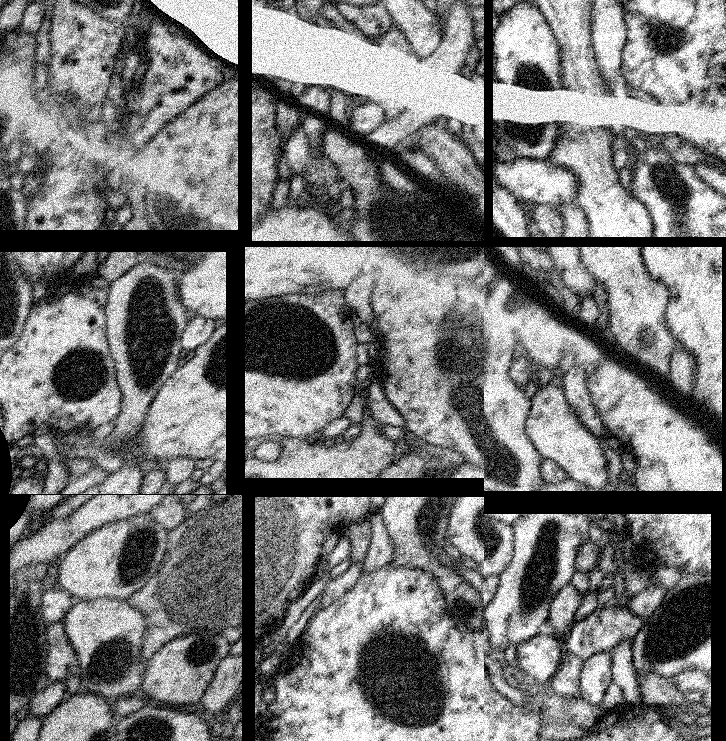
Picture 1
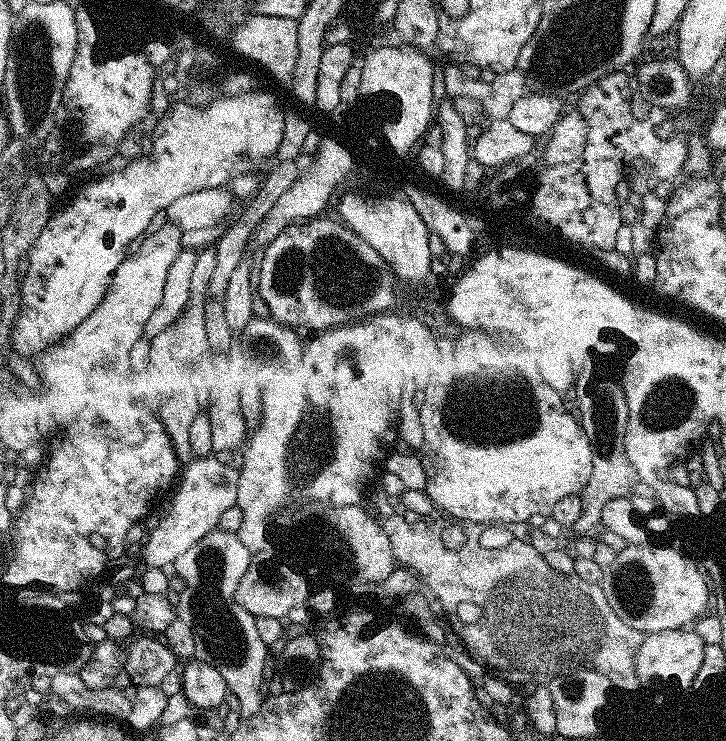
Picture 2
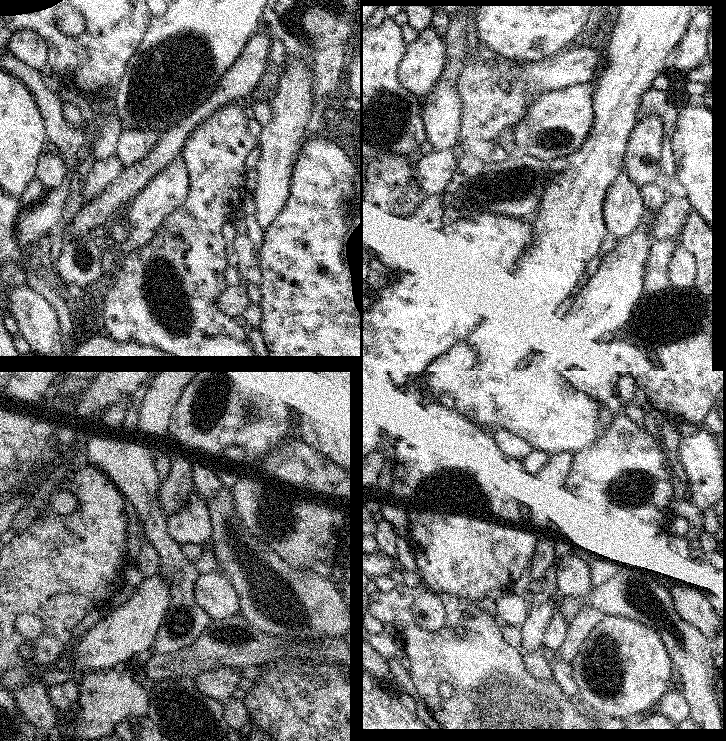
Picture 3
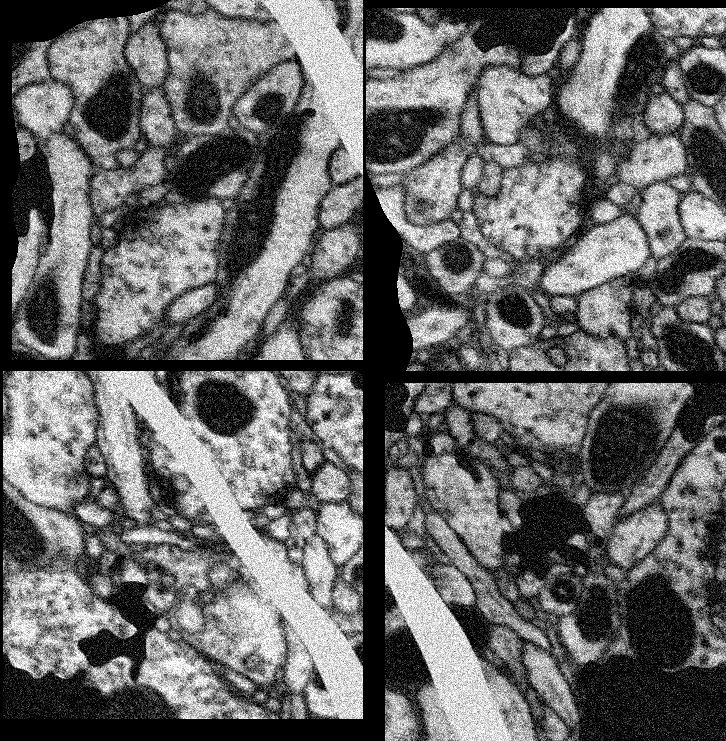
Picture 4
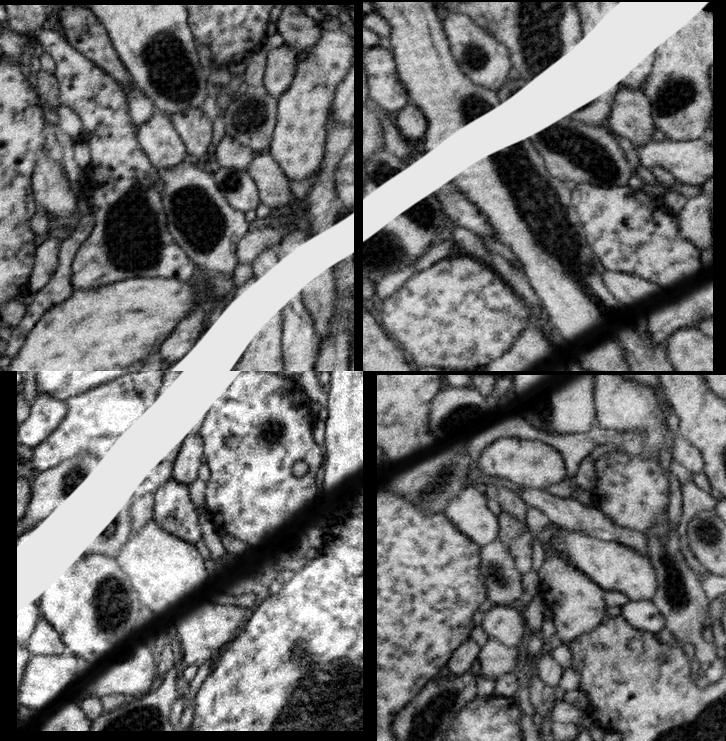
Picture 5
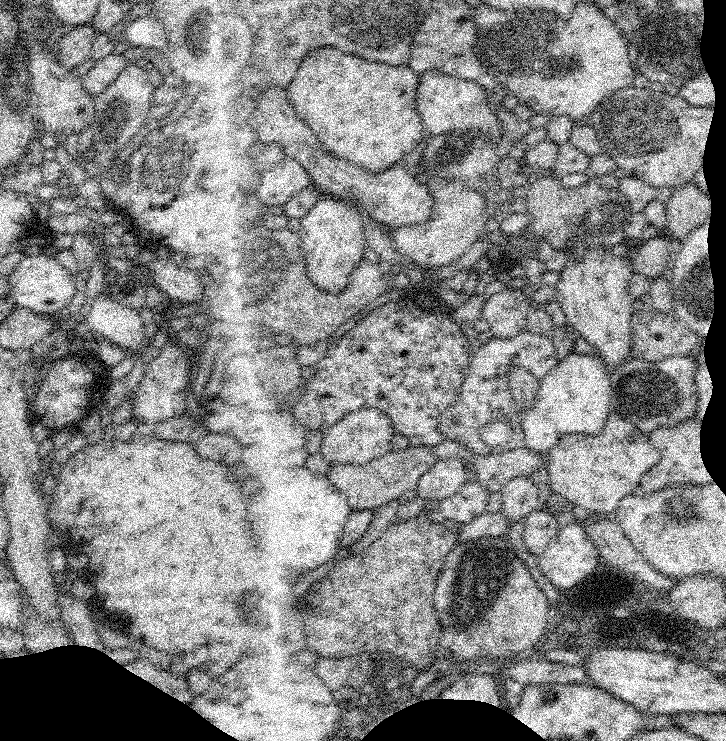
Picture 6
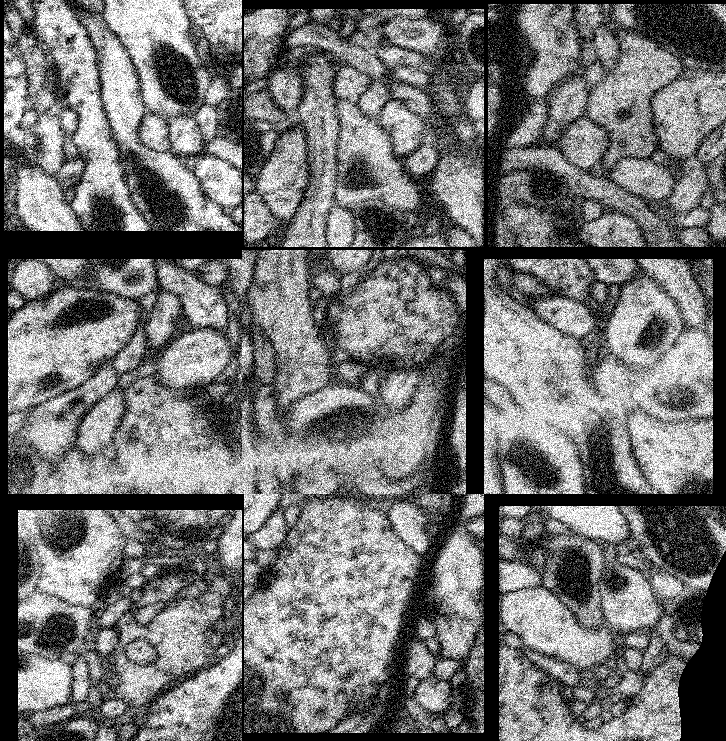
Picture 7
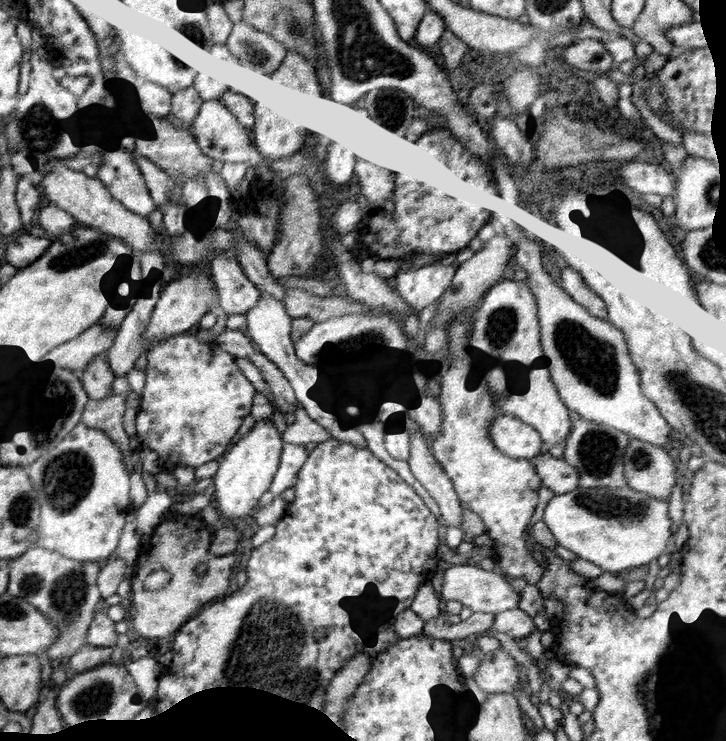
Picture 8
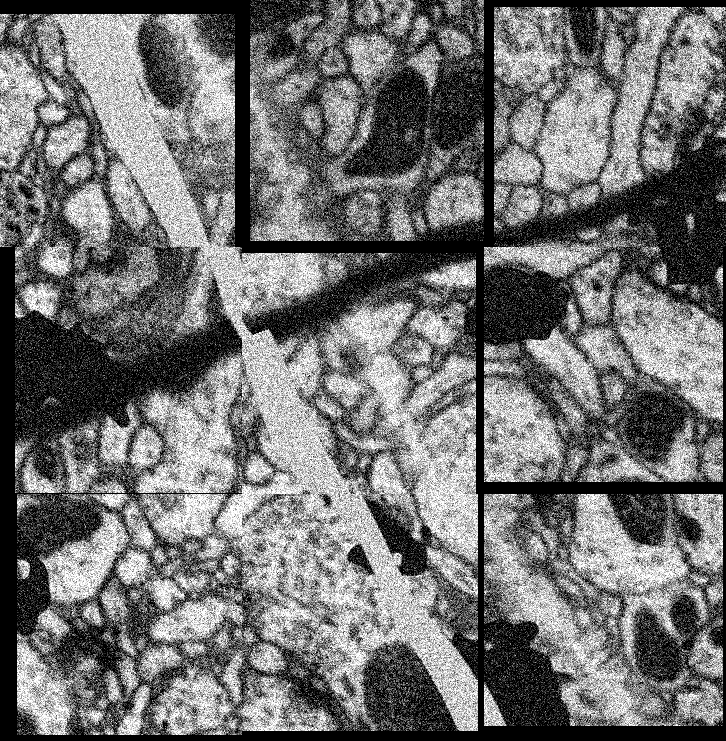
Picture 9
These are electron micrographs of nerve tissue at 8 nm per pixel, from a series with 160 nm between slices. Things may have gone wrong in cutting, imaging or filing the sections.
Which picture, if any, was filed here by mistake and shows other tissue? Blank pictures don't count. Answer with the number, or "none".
6

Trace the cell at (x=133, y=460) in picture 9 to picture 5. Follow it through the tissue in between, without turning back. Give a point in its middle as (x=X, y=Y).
(x=532, y=464)

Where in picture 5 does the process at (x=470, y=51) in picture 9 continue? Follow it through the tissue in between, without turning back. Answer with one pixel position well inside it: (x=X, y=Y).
(x=281, y=63)

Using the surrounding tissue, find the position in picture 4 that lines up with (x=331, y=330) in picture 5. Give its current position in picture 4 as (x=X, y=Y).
(x=508, y=705)

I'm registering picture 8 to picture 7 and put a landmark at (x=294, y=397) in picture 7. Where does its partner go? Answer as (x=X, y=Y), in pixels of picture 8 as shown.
(x=324, y=328)

